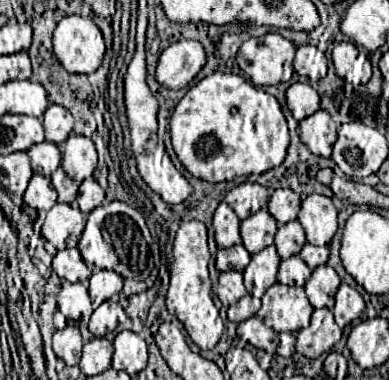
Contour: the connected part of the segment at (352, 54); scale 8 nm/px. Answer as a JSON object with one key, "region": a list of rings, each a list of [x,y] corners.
{"region":[[[336,43],[334,51],[332,51],[332,61],[334,61],[334,67],[336,67],[336,75],[342,78],[344,81],[351,83],[353,86],[366,84],[372,76],[372,65],[370,59],[367,59],[363,66],[364,76],[363,78],[356,78],[351,73],[352,63],[354,59],[358,57],[358,50],[354,43]]]}

